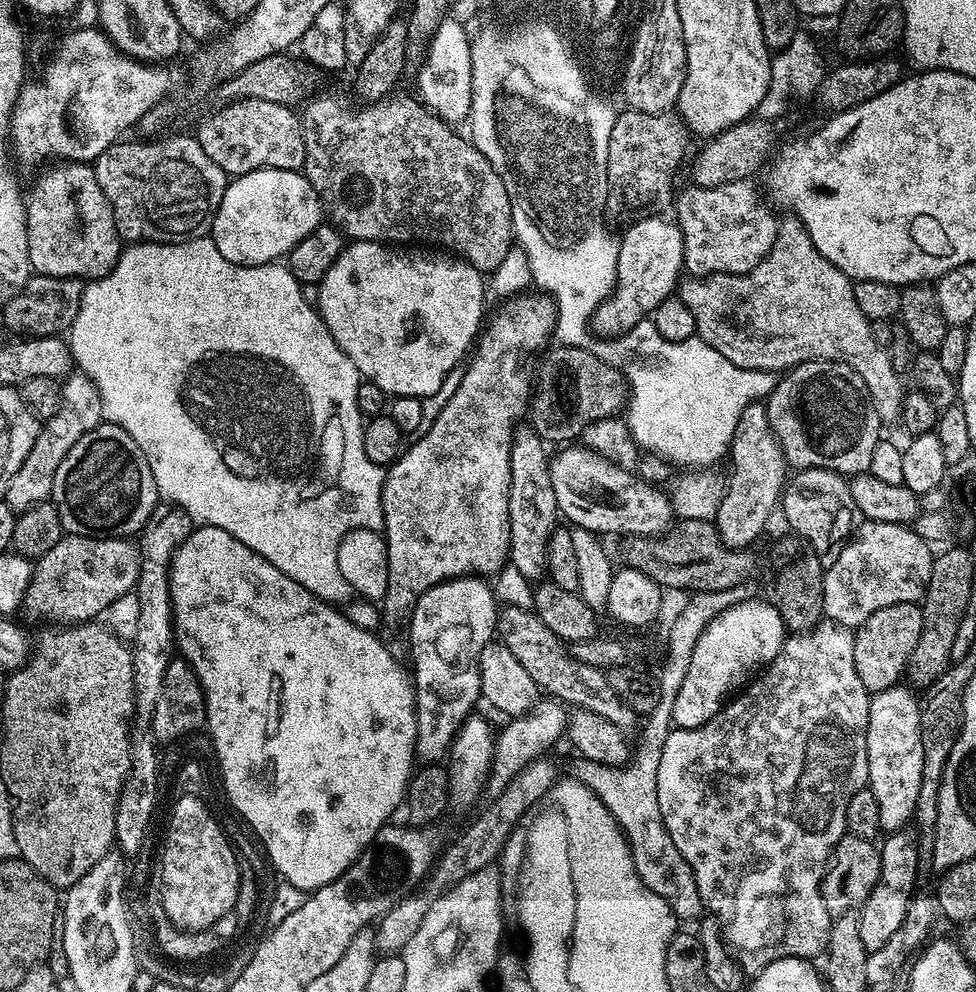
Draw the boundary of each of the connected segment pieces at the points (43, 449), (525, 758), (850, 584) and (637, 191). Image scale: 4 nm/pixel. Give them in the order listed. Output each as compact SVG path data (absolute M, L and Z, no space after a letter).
M73 371L72 375L63 381L60 392L61 404L57 413L43 421L34 446L30 446L30 454L26 454L26 462L18 466L18 474L10 478L10 486L2 494L3 503L9 504L17 514L30 510L36 504L43 504L51 497L54 474L58 474L58 466L62 466L62 458L70 454L74 442L78 442L82 434L94 430L102 423L100 396L94 384L83 372Z
M552 698L541 699L538 705L525 716L509 719L504 729L497 731L492 745L492 769L488 772L486 792L495 798L506 790L523 768L545 755L547 748L555 746L565 735L568 726L568 712L563 703Z
M864 520L845 544L842 554L838 554L838 562L834 562L834 566L827 568L824 573L823 615L833 620L835 624L854 630L862 622L866 622L866 618L870 618L874 610L882 610L882 606L917 603L923 597L930 582L933 559L933 549L925 540L918 538L918 534L911 526Z
M624 110L619 113L614 122L615 131L610 137L609 144L609 194L607 211L616 212L619 208L645 208L648 214L656 214L660 208L671 209L674 204L674 188L672 192L672 175L676 167L684 160L684 151L688 148L690 134L683 121L677 115L668 112L646 114Z

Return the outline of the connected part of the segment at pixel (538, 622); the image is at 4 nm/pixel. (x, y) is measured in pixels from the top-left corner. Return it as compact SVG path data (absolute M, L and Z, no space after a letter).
M501 607L496 618L496 636L499 643L506 650L510 650L511 654L518 658L523 669L534 678L534 682L541 693L547 694L549 697L555 698L557 701L563 702L568 706L594 710L594 714L602 714L602 718L610 718L610 722L615 724L621 726L627 725L626 722L630 719L628 707L624 705L620 695L614 690L614 686L610 686L607 675L594 666L588 666L572 658L568 653L565 641L560 640L558 634L554 634L554 630L550 630L550 626L546 626L546 622L542 622L542 618L536 615L535 611Z

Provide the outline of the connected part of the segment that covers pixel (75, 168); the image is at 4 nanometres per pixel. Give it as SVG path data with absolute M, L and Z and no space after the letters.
M64 162L42 177L26 196L28 213L28 253L32 272L41 276L57 276L63 280L91 282L101 280L118 262L122 251L122 233L116 227L114 210L98 186L95 167L88 162Z

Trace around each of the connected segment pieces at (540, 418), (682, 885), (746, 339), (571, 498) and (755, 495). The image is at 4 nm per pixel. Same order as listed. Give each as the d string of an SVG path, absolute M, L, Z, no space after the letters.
M556 346L556 349L554 348L543 357L545 360L539 361L538 364L538 387L530 401L530 417L532 416L530 428L545 442L551 442L551 440L572 442L575 441L572 440L575 436L576 439L583 437L585 430L594 422L611 416L619 417L625 411L630 399L630 389L620 370L602 359L595 351L588 352L587 347Z
M659 669L658 706L654 706L654 710L643 721L644 745L637 752L635 749L628 763L603 764L576 754L573 755L568 768L574 779L594 790L594 794L619 824L620 831L628 841L628 848L632 851L638 878L642 878L644 885L654 894L658 894L658 898L662 898L681 921L695 921L701 915L704 903L698 894L694 874L686 858L682 858L678 846L674 846L674 838L670 838L662 822L662 810L658 810L658 758L662 758L662 746L666 746L666 738L674 727L674 700L685 677L686 672L666 672Z
M788 214L785 220L781 219L779 221L774 246L770 249L767 256L764 257L764 260L758 262L758 266L754 266L754 270L750 270L741 276L731 276L725 272L722 274L714 274L713 276L688 276L679 281L678 295L682 302L686 302L686 310L690 310L690 314L694 316L696 335L710 346L714 346L714 350L718 350L718 354L722 354L722 358L730 358L730 362L734 362L734 366L780 374L785 370L795 368L798 364L805 364L807 360L838 360L841 364L850 366L850 370L854 370L858 374L858 378L862 378L862 382L866 382L868 392L872 396L872 401L876 407L876 413L880 415L881 421L899 421L901 402L906 395L905 389L902 390L900 376L896 373L896 368L892 365L891 358L888 357L888 353L890 353L889 349L879 345L878 342L875 341L875 336L871 332L870 321L864 317L862 310L858 310L858 302L854 302L854 290L852 286L853 281L850 277L842 270L838 270L838 266L831 264L831 262L817 250L803 222L800 221L795 214Z
M564 446L560 453L551 457L549 466L550 478L553 482L554 498L557 499L559 515L569 525L577 528L585 528L597 534L604 532L617 532L620 536L631 538L634 536L653 536L665 531L673 523L674 513L672 501L664 496L659 487L649 484L647 480L641 480L639 475L633 474L627 468L620 468L617 464L611 464L606 458L602 458L591 448L583 446Z
M753 402L746 406L746 410L742 410L742 418L738 418L738 426L734 426L731 460L732 477L727 477L724 497L718 506L714 523L721 542L729 550L741 550L763 534L768 524L768 515L775 508L777 511L781 503L786 483L784 455L778 440L774 438L768 409L763 403Z

